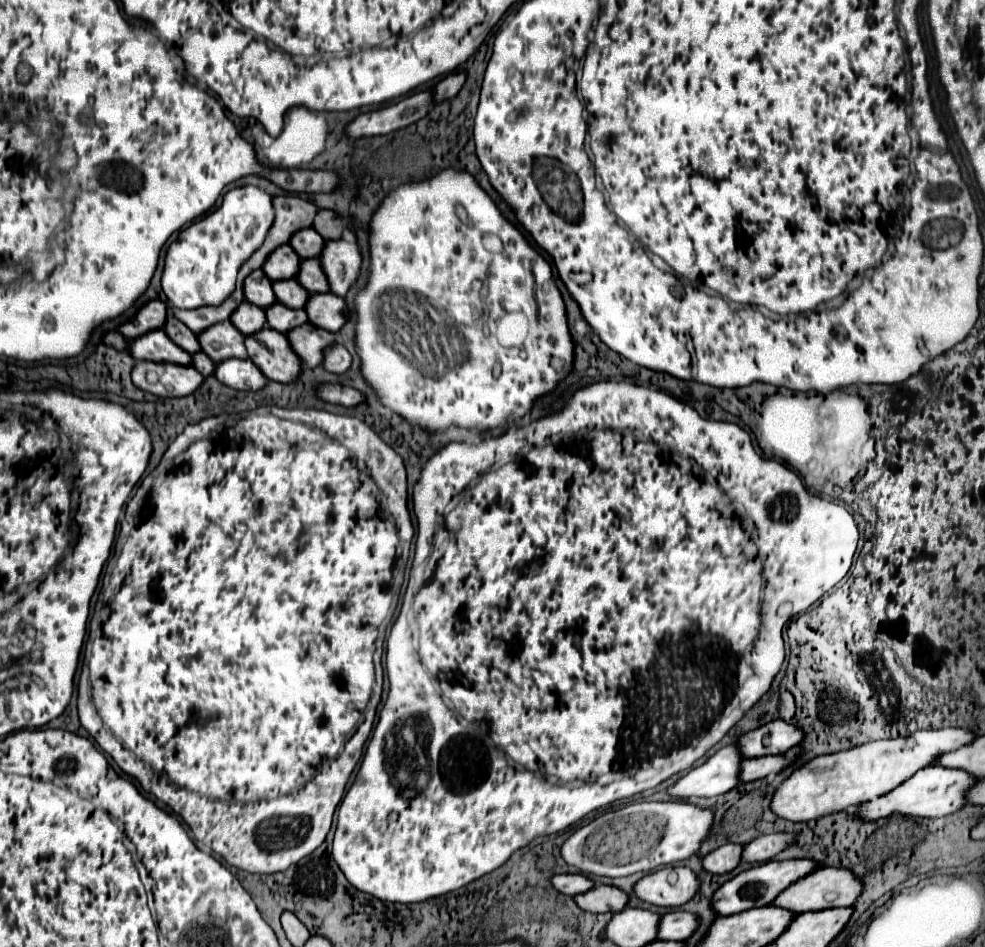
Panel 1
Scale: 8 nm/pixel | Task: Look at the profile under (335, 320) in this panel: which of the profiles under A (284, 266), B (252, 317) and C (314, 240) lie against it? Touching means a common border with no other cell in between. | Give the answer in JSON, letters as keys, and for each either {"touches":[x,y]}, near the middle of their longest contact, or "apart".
{"A":"apart","B":"apart","C":"apart"}

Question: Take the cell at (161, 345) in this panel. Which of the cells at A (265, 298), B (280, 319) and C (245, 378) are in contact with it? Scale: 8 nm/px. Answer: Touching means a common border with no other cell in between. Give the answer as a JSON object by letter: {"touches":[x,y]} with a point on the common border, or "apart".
{"A":"apart","B":"apart","C":"apart"}

